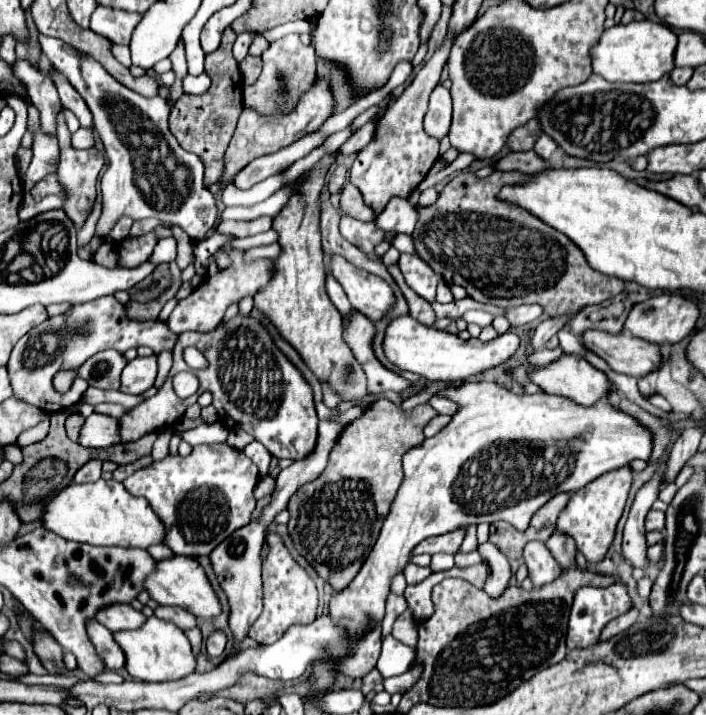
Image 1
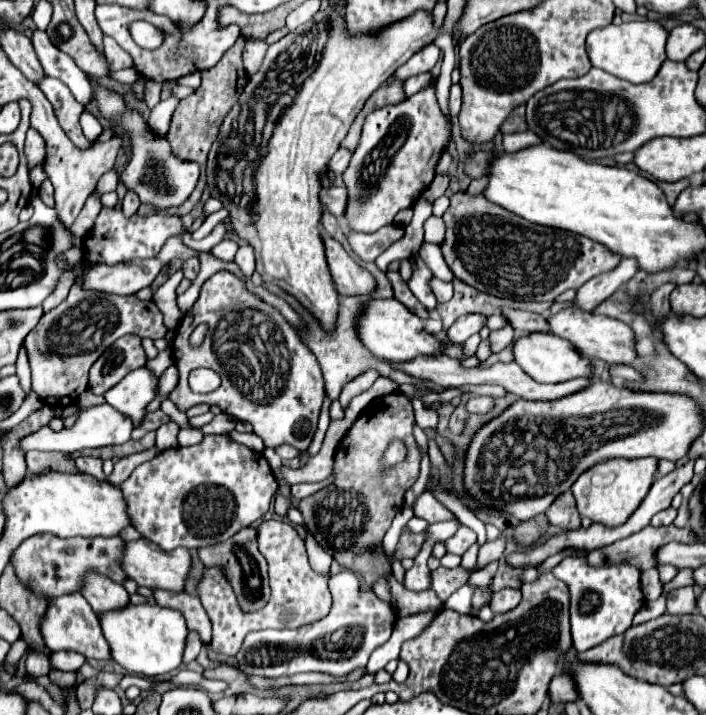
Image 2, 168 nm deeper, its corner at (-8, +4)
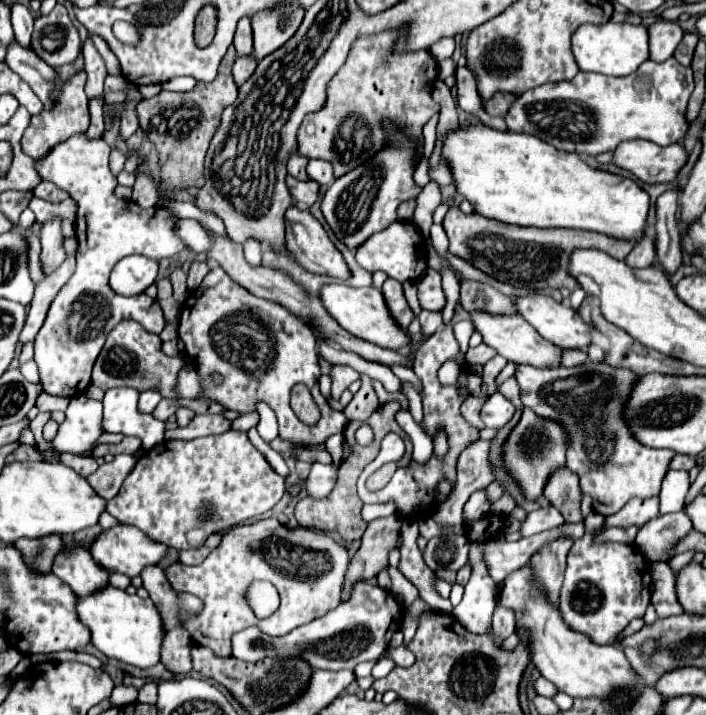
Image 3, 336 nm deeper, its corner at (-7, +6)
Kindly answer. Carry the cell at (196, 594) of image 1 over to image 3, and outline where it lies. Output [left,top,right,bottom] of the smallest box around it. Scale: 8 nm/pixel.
[90,526,168,578]

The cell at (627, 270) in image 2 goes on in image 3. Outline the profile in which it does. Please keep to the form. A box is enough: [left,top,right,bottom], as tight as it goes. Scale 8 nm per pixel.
[626,234,654,268]

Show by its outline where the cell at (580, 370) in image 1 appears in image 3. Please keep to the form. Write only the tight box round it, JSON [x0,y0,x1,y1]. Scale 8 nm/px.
[472,312,562,368]

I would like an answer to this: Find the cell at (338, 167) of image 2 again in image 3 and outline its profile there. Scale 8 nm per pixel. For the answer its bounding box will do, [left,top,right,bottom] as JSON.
[306,160,334,184]

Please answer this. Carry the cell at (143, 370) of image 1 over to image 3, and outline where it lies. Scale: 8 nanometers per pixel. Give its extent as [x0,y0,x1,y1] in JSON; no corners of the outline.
[104,388,166,450]

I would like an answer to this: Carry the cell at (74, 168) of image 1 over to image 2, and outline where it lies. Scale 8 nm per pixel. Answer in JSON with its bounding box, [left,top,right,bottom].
[37,78,91,148]

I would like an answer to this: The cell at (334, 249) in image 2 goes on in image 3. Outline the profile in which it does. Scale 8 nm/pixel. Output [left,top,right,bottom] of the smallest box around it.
[286,206,352,280]

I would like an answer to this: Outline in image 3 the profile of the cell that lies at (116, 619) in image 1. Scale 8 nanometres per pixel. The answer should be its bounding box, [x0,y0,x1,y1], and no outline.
[52,550,110,598]

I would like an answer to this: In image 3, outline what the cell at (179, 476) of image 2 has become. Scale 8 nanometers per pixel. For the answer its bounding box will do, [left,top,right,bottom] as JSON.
[106,430,284,550]

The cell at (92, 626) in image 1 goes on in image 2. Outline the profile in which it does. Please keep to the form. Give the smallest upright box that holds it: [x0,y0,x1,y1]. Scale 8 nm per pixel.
[39,592,111,660]

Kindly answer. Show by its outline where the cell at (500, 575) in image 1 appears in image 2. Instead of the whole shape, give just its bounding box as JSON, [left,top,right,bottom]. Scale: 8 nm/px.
[491,588,521,614]

